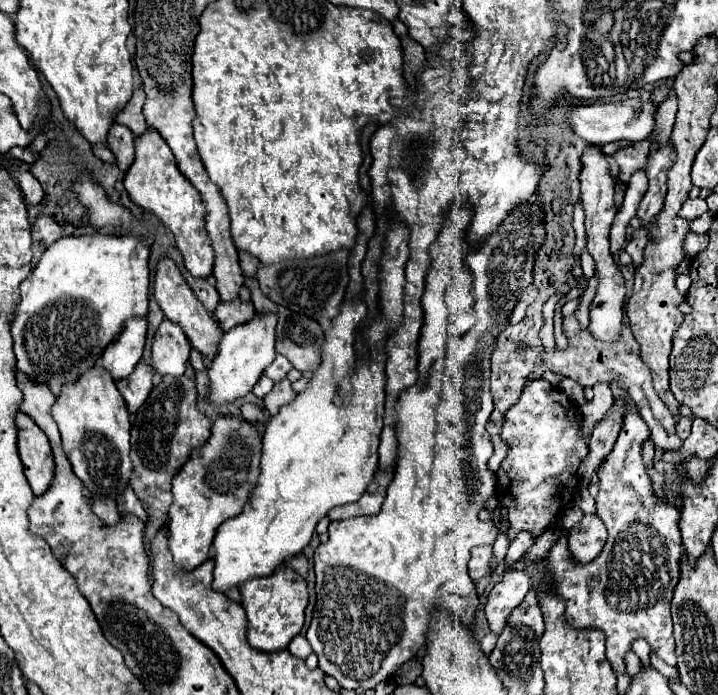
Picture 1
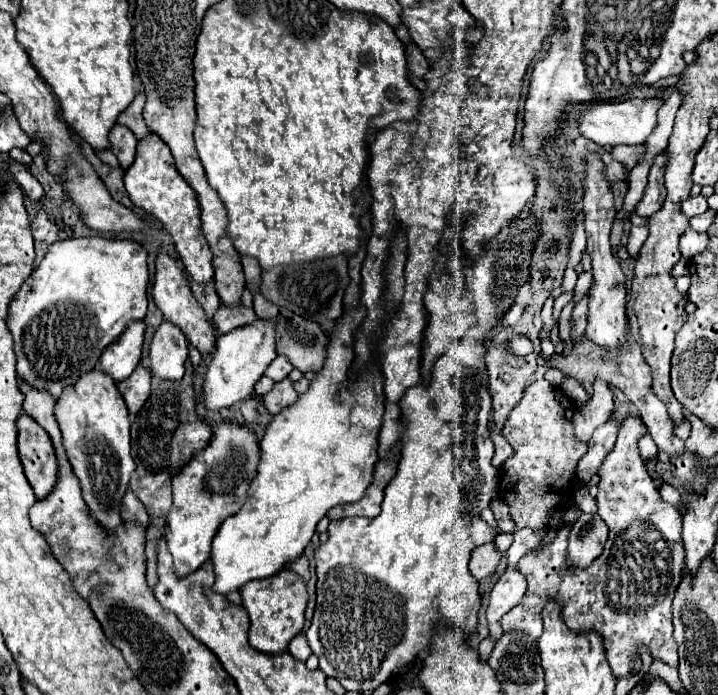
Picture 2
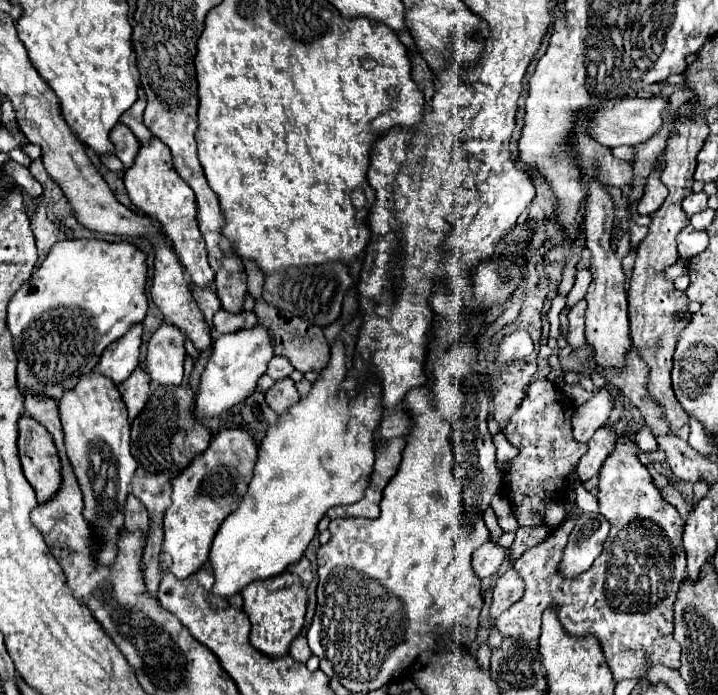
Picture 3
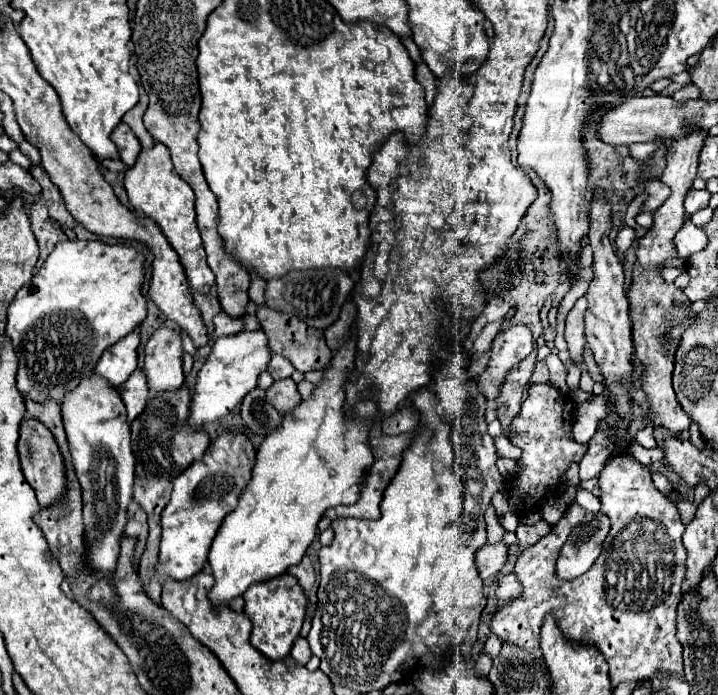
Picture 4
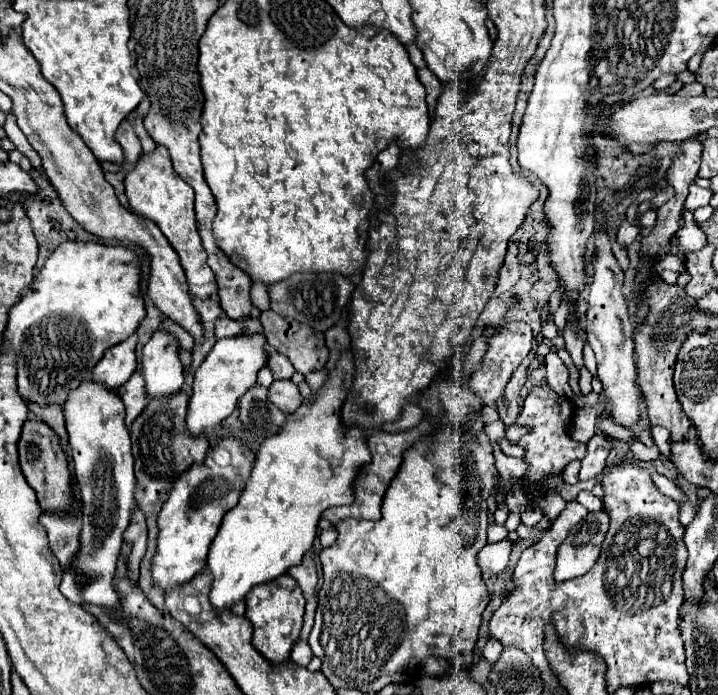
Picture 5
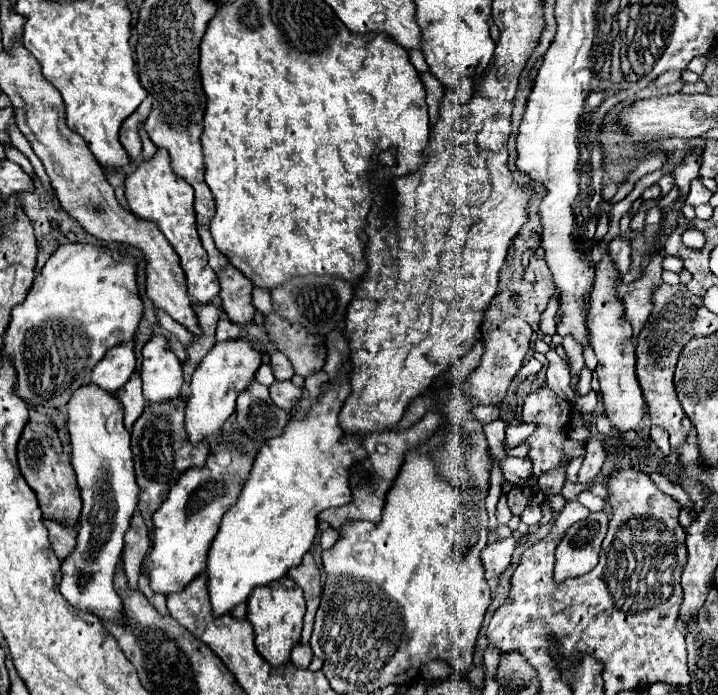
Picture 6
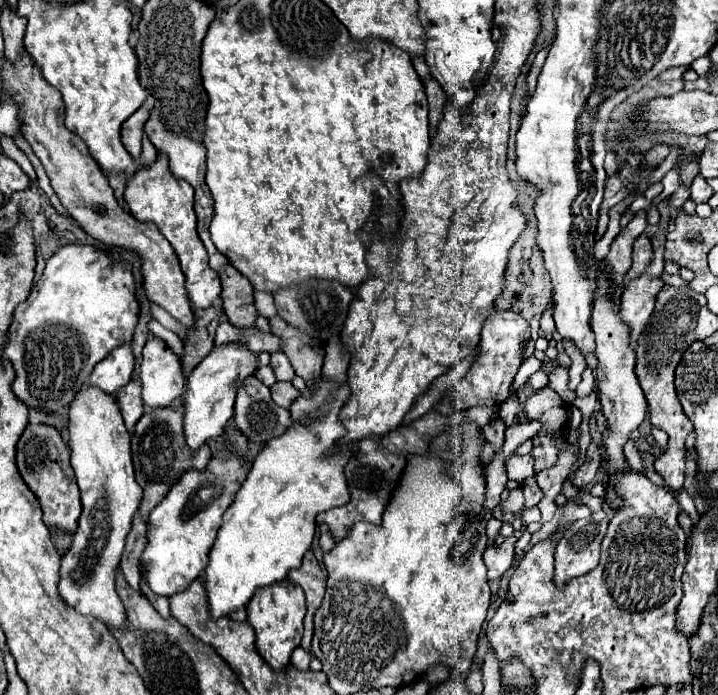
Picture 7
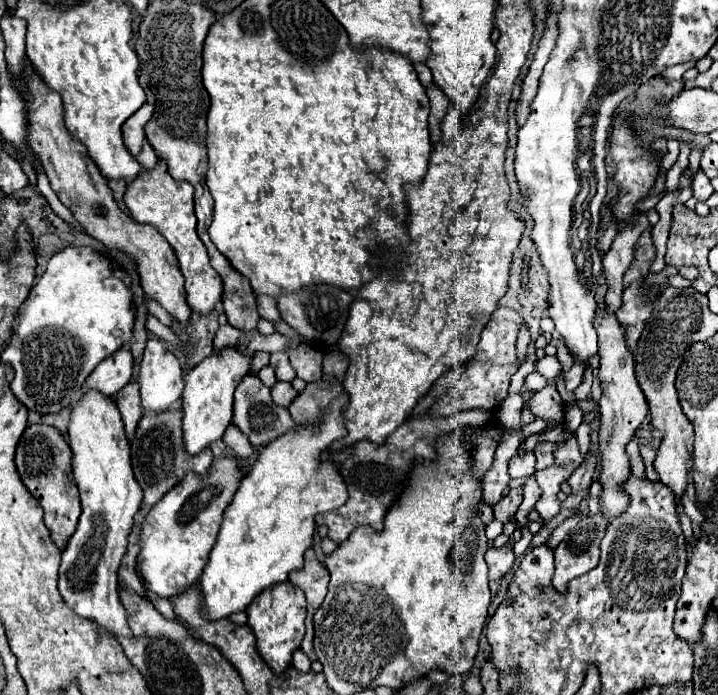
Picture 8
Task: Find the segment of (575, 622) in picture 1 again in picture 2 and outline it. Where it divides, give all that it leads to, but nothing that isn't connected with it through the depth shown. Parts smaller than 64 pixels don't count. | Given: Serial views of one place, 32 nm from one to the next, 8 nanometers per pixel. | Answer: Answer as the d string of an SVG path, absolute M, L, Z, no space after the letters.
M628 416L620 428L618 440L614 450L606 456L604 464L598 470L600 482L598 482L598 514L600 518L606 522L608 526L608 540L604 544L604 552L588 566L582 570L574 570L570 568L564 558L566 558L568 537L572 526L562 526L558 530L556 540L546 546L540 552L528 552L520 562L518 562L518 570L526 576L528 580L528 592L522 598L522 602L512 608L504 618L502 618L502 628L506 632L510 630L522 630L528 636L534 638L534 642L540 638L542 632L538 632L542 628L542 620L540 620L540 612L542 612L542 604L546 604L548 598L560 602L564 606L562 610L562 618L566 622L566 626L572 632L600 632L604 636L604 648L606 648L606 658L610 662L610 668L614 672L616 678L622 676L630 676L630 668L632 668L632 656L636 654L636 644L644 642L650 648L650 654L662 662L666 662L668 666L678 666L678 646L672 638L672 600L674 600L674 592L682 580L684 574L684 546L682 546L682 514L668 502L664 502L660 498L658 488L654 486L646 464L642 462L640 454L638 454L638 440L648 432L648 428L642 424L640 418Z

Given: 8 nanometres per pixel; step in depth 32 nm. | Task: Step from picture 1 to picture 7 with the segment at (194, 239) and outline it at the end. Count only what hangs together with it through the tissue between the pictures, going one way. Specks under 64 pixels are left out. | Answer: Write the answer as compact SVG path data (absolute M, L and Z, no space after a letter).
M158 152L156 160L150 166L142 166L126 184L124 198L130 206L130 212L140 222L154 222L158 230L172 244L174 252L180 258L182 272L186 276L186 290L194 308L208 308L220 294L220 278L208 266L208 254L202 240L196 234L196 214L194 214L194 188L176 178L168 168L168 158L164 152Z

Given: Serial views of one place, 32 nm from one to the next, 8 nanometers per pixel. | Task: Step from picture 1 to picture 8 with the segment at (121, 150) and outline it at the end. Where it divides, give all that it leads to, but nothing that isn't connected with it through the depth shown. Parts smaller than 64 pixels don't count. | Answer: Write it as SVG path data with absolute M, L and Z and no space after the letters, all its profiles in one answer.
M144 104L136 114L132 114L126 124L122 126L122 138L124 138L124 144L126 148L130 150L132 156L138 156L140 154L140 148L142 148L142 140L144 140L144 126L146 122L152 118L152 106L150 104Z

